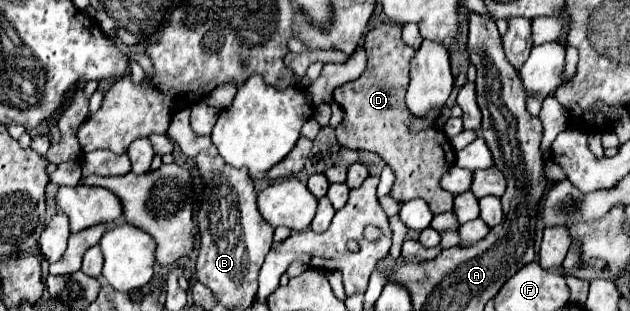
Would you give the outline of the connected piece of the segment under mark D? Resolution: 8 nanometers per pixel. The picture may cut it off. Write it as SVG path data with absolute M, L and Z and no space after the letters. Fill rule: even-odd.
M380 24L376 28L372 28L366 34L364 40L364 50L368 54L368 66L366 72L352 82L346 82L344 86L338 86L334 90L334 102L338 106L342 106L344 110L344 118L342 122L336 126L336 138L342 146L346 148L354 148L354 150L368 150L378 154L396 174L396 180L390 188L390 196L398 202L408 202L412 198L422 198L426 200L426 204L430 206L432 214L440 214L440 212L448 212L452 210L452 200L454 194L442 190L438 186L440 176L455 163L455 151L450 144L446 146L414 146L414 132L410 130L410 110L404 102L406 96L406 88L408 88L408 66L410 66L410 58L414 56L414 50L404 44L402 40L402 26L400 24Z

